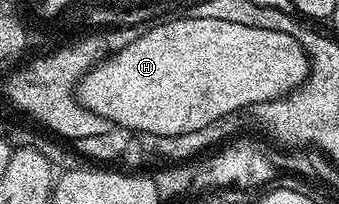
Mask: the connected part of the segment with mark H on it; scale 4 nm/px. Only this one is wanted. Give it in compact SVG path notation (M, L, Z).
M171 17L146 30L144 35L136 34L129 45L99 60L77 86L77 98L85 109L97 113L108 124L126 127L128 131L143 135L193 133L193 129L205 129L205 125L213 125L213 121L254 104L278 100L300 88L308 77L307 50L294 35L250 28L213 17Z

